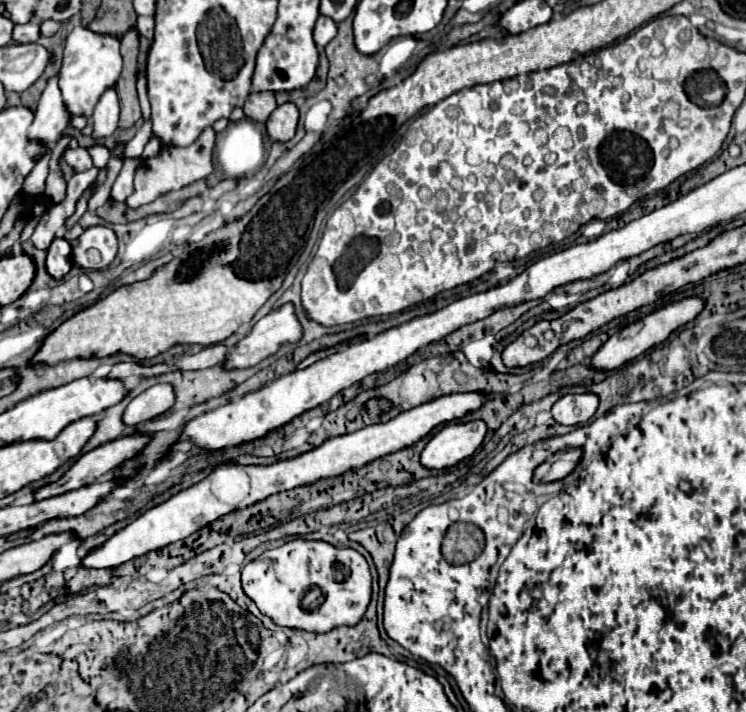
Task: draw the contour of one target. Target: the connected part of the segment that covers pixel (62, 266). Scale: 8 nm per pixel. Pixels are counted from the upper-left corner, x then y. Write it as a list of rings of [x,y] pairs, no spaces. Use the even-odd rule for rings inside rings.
[[[56,237],[48,247],[46,269],[54,279],[62,279],[72,269],[72,245],[64,237]]]

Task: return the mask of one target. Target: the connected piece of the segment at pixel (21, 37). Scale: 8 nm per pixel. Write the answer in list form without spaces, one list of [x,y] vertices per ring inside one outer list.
[[[36,21],[16,25],[12,37],[14,37],[16,43],[36,43],[40,39],[40,25]]]

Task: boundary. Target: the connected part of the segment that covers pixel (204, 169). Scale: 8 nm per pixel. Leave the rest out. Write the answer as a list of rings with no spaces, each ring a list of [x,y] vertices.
[[[212,127],[204,129],[204,133],[188,147],[176,147],[176,145],[164,145],[160,149],[160,153],[152,159],[146,159],[134,177],[134,193],[126,199],[128,207],[140,207],[146,205],[150,201],[154,201],[156,197],[174,191],[174,189],[182,189],[188,183],[194,183],[198,179],[206,179],[214,165],[212,165],[212,149],[214,149],[214,139],[216,139],[216,131]]]

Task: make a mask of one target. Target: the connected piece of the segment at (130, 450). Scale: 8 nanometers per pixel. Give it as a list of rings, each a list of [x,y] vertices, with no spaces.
[[[136,433],[136,435],[120,437],[106,445],[100,445],[100,447],[92,449],[90,453],[80,455],[74,461],[74,465],[58,481],[38,487],[32,493],[32,497],[34,497],[34,501],[42,501],[48,497],[56,497],[60,493],[68,493],[72,489],[82,489],[84,485],[92,485],[102,475],[116,469],[122,461],[140,453],[146,443],[148,443],[148,437]]]

